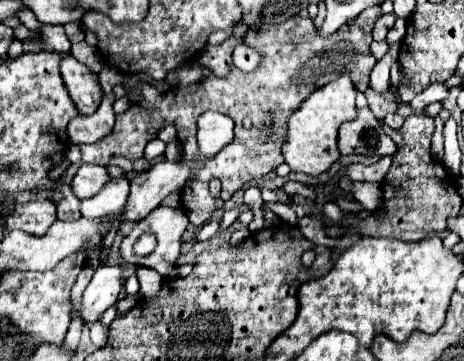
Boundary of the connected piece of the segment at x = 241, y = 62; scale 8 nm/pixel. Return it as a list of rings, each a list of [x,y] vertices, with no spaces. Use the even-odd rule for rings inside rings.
[[[237,43],[233,49],[233,65],[241,71],[253,71],[253,67],[259,65],[259,57],[253,49],[247,49],[247,45]]]

